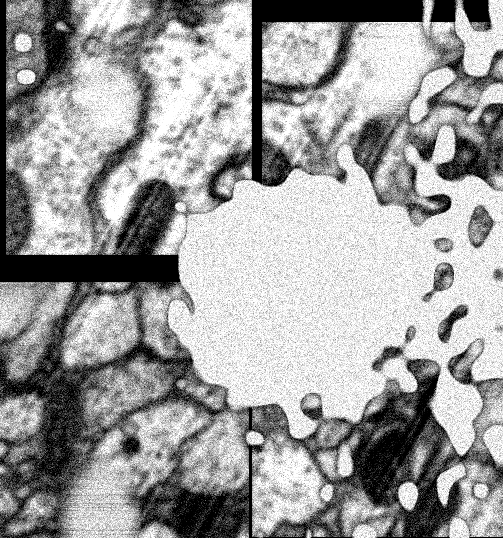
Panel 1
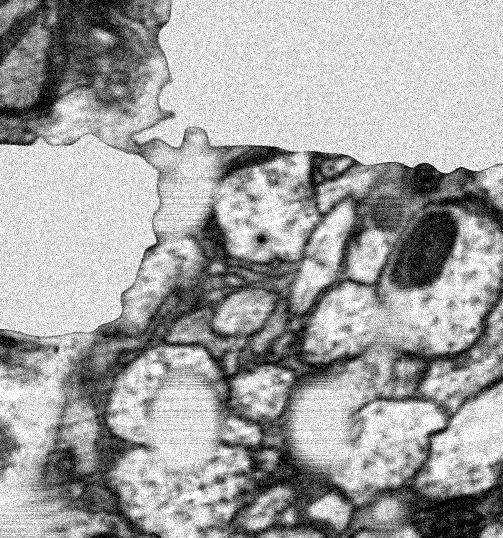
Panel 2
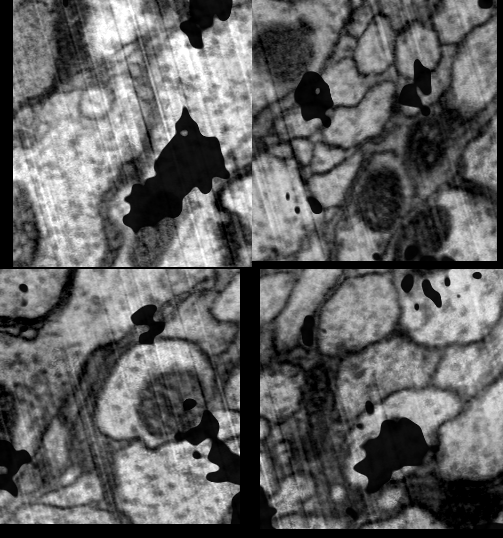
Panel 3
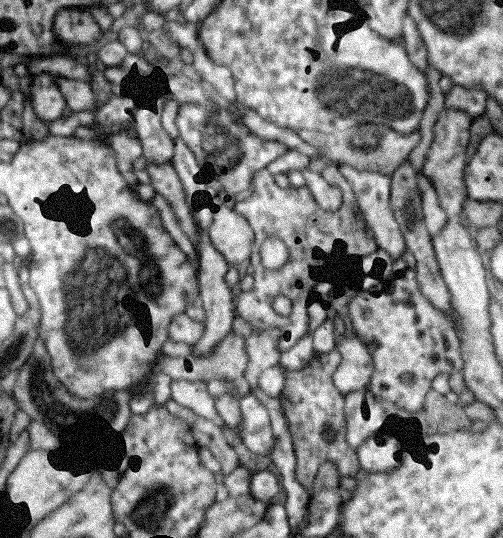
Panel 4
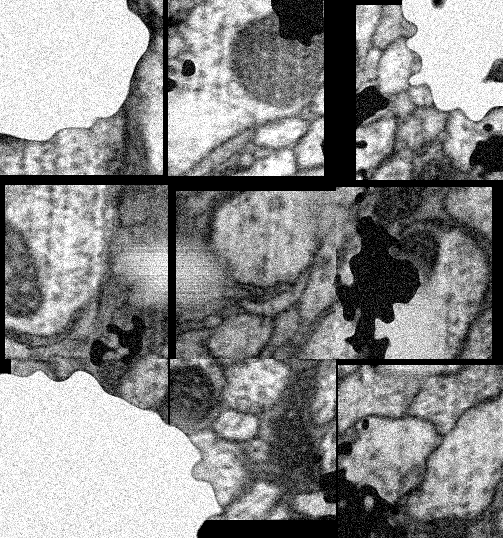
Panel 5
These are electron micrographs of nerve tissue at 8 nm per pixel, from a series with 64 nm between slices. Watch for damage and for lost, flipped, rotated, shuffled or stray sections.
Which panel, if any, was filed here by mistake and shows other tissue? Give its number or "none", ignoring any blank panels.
4

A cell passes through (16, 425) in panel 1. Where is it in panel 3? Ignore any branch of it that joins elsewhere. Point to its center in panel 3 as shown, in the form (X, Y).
(275, 393)

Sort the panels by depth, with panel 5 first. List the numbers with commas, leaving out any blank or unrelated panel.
5, 2, 3, 1

